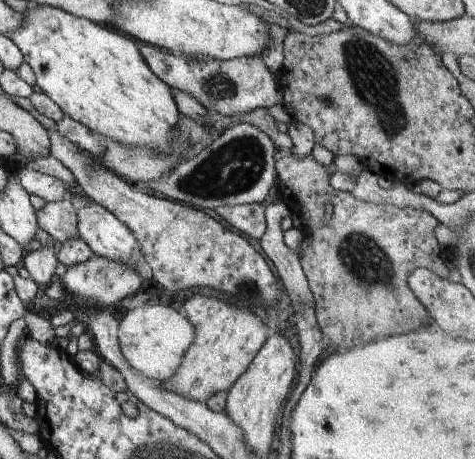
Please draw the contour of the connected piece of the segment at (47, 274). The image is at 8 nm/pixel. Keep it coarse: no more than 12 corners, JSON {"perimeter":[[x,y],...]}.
{"perimeter":[[51,247],[25,252],[23,267],[37,285],[56,277],[58,257]]}

